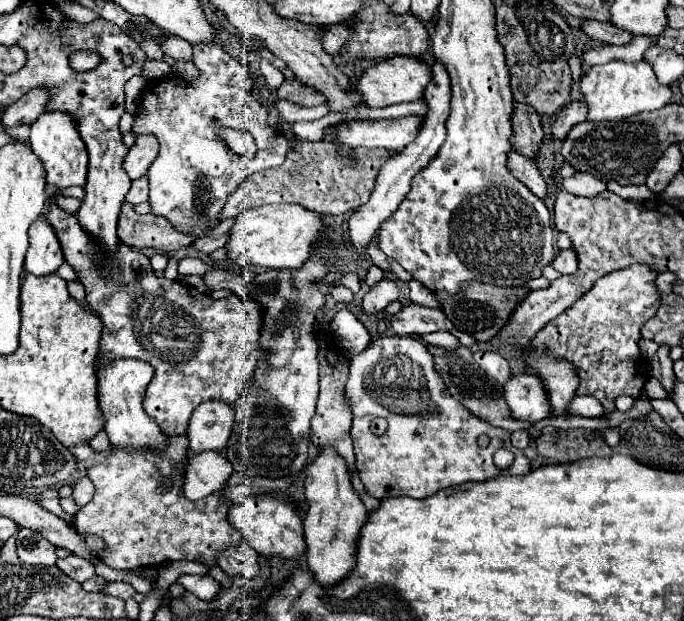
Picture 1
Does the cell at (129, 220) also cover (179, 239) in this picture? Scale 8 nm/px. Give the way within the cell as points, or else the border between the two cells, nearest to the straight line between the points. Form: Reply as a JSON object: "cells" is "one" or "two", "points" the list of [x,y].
{"cells":"one","points":[[132,235],[157,234]]}

